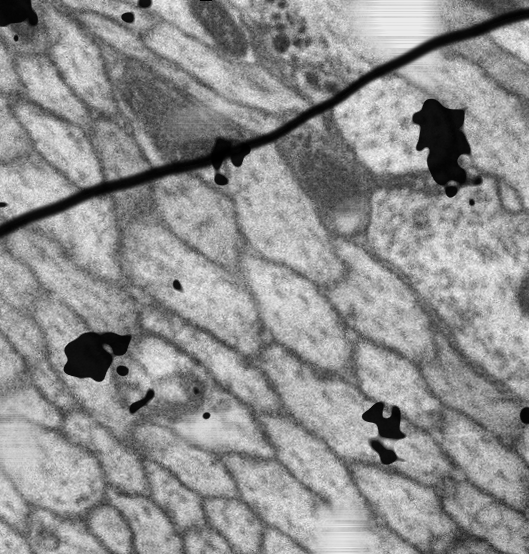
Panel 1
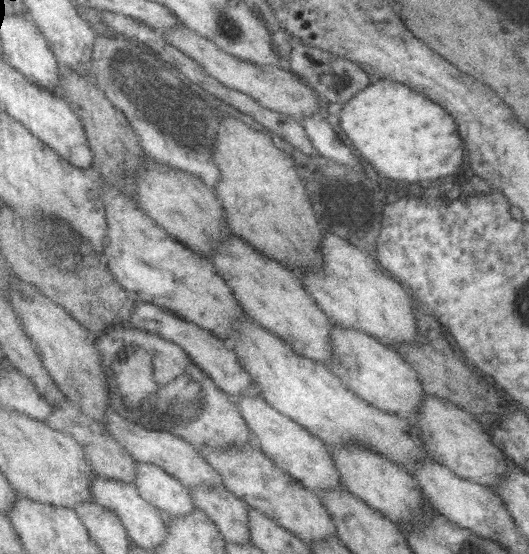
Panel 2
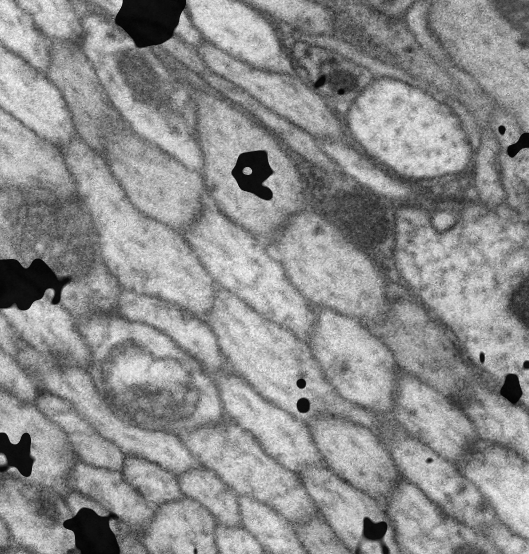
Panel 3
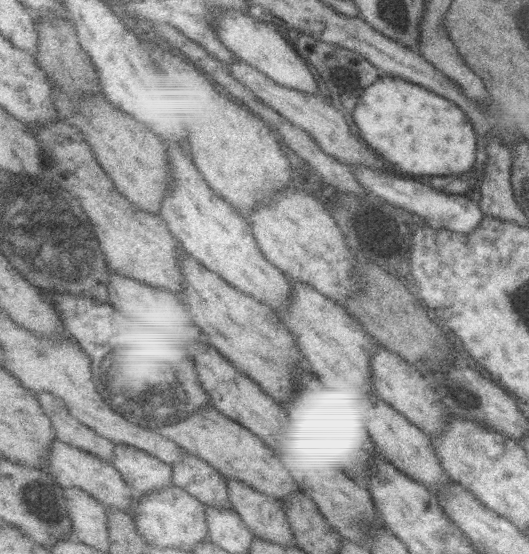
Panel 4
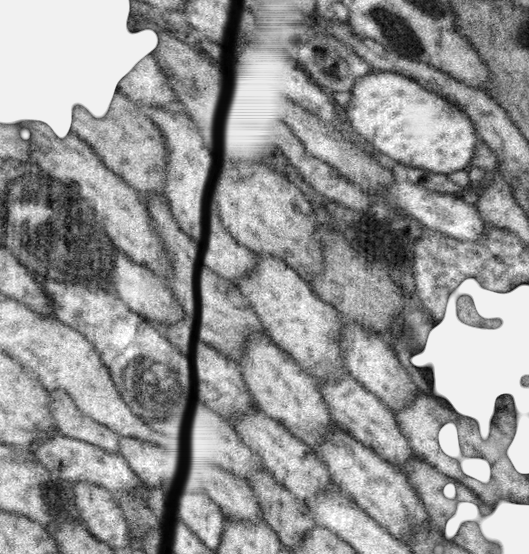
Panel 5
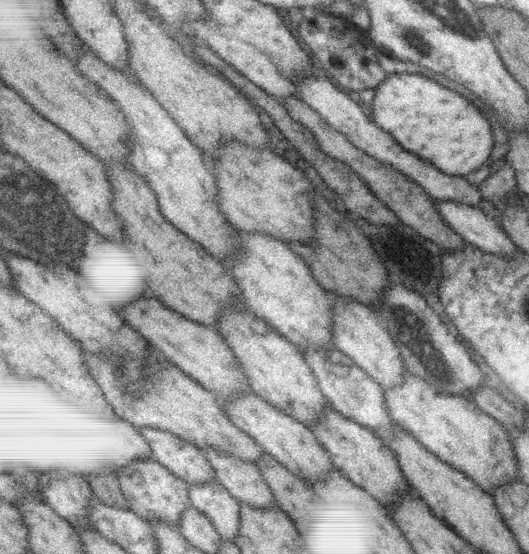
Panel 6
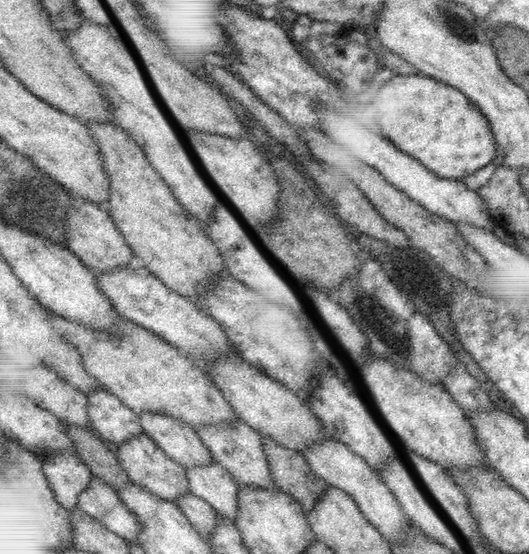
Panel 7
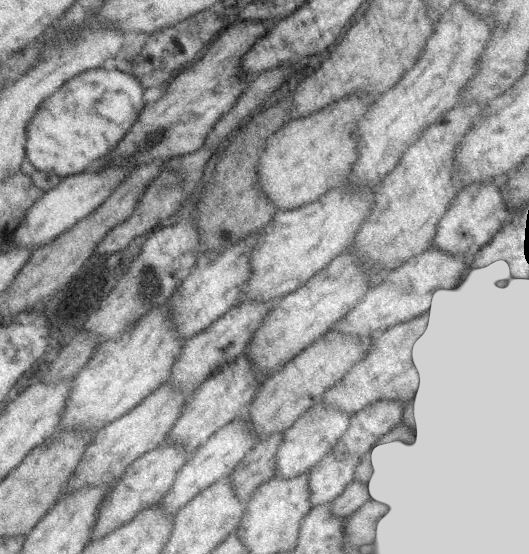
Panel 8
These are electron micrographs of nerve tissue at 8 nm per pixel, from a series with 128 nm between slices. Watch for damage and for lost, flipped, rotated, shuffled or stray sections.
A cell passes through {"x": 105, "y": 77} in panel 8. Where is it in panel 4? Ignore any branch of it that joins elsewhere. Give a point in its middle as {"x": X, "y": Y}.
{"x": 413, "y": 130}

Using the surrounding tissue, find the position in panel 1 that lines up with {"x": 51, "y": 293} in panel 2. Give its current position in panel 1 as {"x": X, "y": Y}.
{"x": 46, "y": 279}

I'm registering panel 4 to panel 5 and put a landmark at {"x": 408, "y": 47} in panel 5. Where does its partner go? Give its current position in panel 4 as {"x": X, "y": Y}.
{"x": 421, "y": 49}

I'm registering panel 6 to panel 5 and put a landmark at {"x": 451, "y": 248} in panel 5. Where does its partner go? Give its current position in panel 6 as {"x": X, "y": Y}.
{"x": 460, "y": 250}

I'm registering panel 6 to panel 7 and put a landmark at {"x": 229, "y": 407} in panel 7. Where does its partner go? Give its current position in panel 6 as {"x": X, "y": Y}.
{"x": 220, "y": 413}

